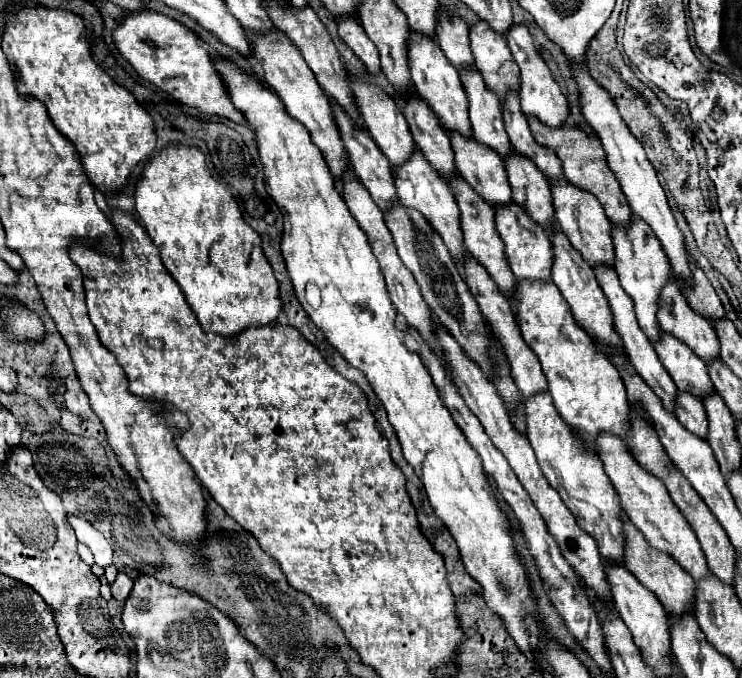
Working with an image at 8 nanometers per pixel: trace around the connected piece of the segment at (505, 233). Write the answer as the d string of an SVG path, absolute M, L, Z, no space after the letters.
M515 203L509 205L509 209L495 211L495 225L505 243L509 267L515 273L515 277L531 281L549 281L553 267L553 245L549 235L537 223L529 221L529 215L523 209L517 209Z

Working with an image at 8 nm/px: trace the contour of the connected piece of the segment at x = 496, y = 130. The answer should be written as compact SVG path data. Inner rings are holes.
M479 71L461 73L461 81L469 99L469 119L473 127L473 139L491 147L503 161L511 155L509 137L503 125L503 109L499 99L485 87Z

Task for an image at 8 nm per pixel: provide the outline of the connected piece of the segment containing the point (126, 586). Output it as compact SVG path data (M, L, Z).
M119 573L117 579L115 579L115 583L111 583L111 595L113 595L113 599L125 601L127 595L129 595L129 591L131 591L131 587L133 587L133 581L125 573Z

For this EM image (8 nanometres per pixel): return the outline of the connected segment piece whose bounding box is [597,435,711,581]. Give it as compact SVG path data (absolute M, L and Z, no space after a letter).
M601 435L597 439L597 449L599 449L599 457L605 465L605 473L619 493L623 511L627 513L631 523L643 533L645 541L651 547L655 547L663 553L669 553L695 581L701 581L703 577L707 577L711 571L707 567L707 559L703 555L699 539L697 539L695 531L691 529L691 525L687 523L687 519L681 515L679 507L673 503L663 481L657 479L655 475L651 475L649 471L645 471L633 459L633 455L627 451L625 443L613 435Z

